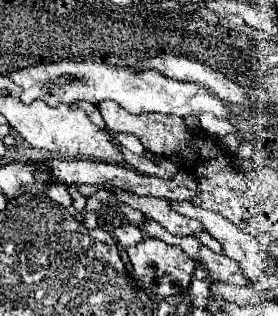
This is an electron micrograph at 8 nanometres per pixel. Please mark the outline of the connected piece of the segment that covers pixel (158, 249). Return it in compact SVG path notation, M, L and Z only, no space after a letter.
M146 237L142 239L138 245L126 247L128 259L134 267L136 279L152 293L160 295L160 297L168 297L168 295L180 295L184 291L188 291L190 281L192 281L192 267L196 267L196 263L178 247L178 245L168 245L160 239L154 237Z

